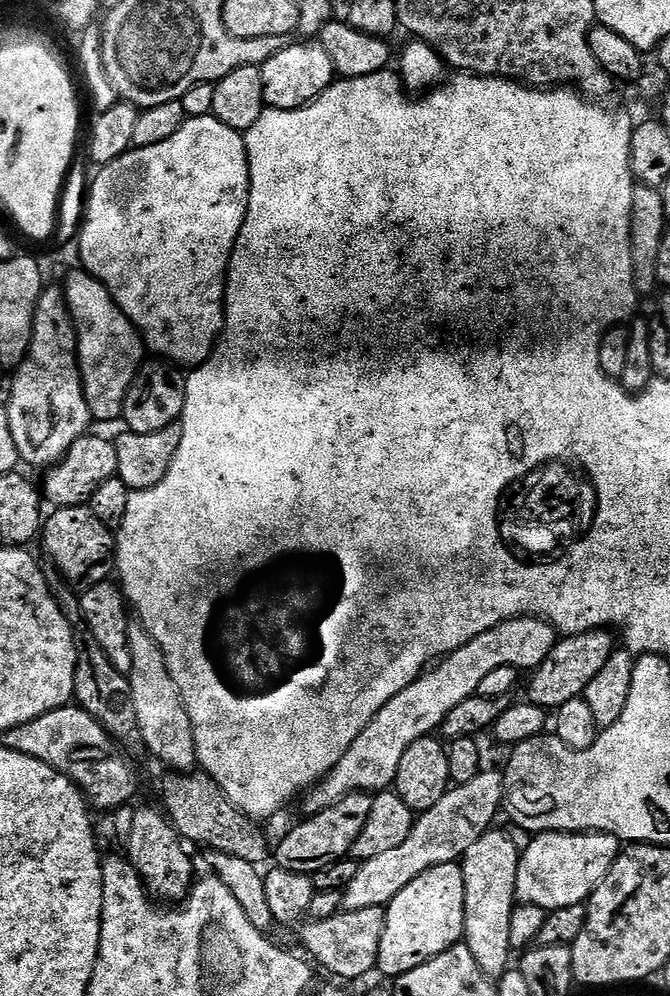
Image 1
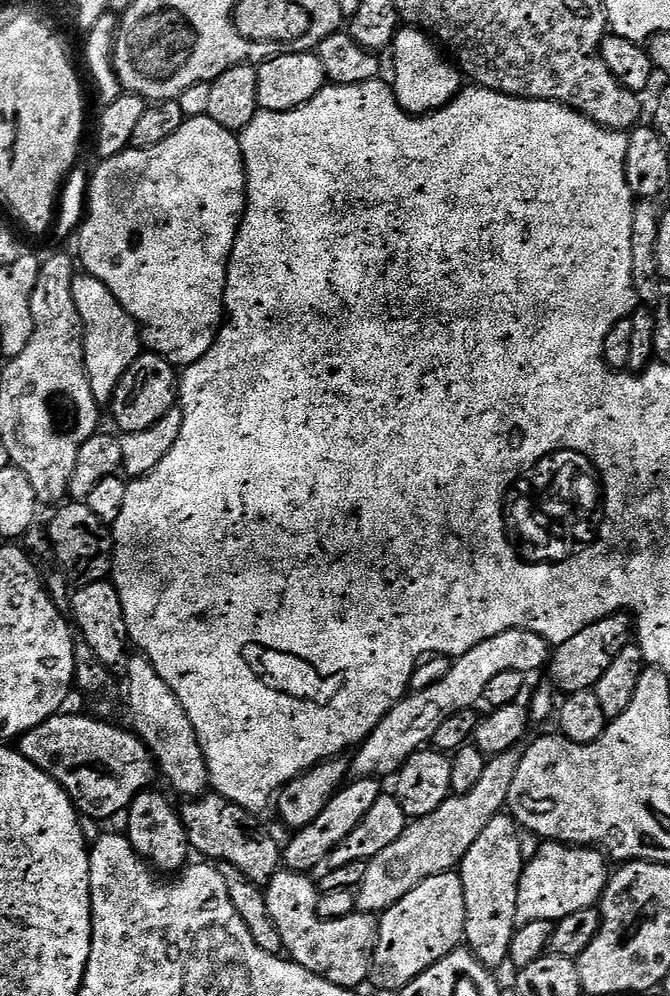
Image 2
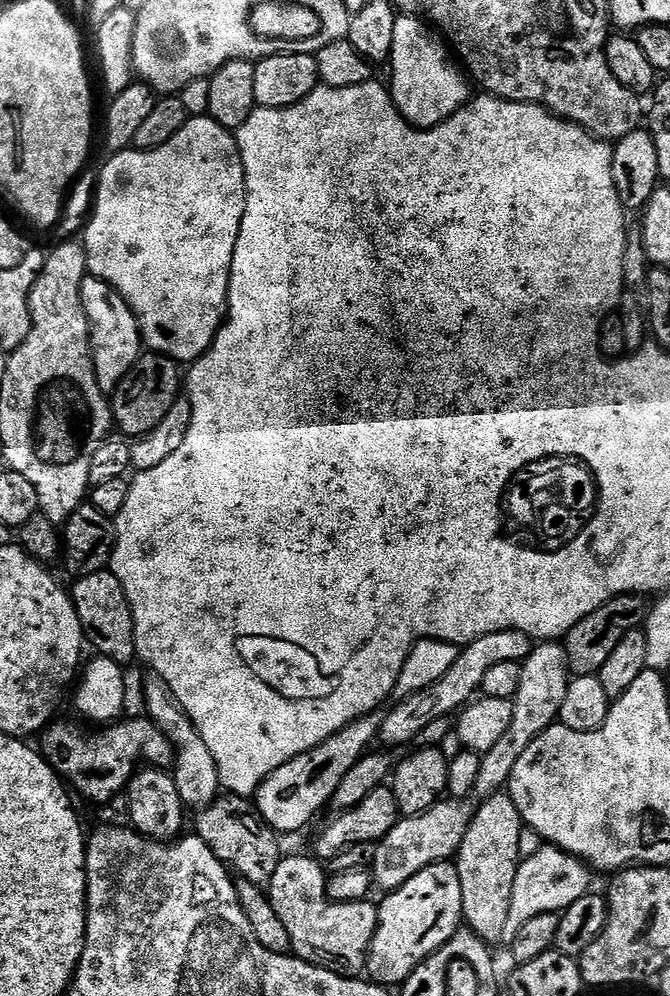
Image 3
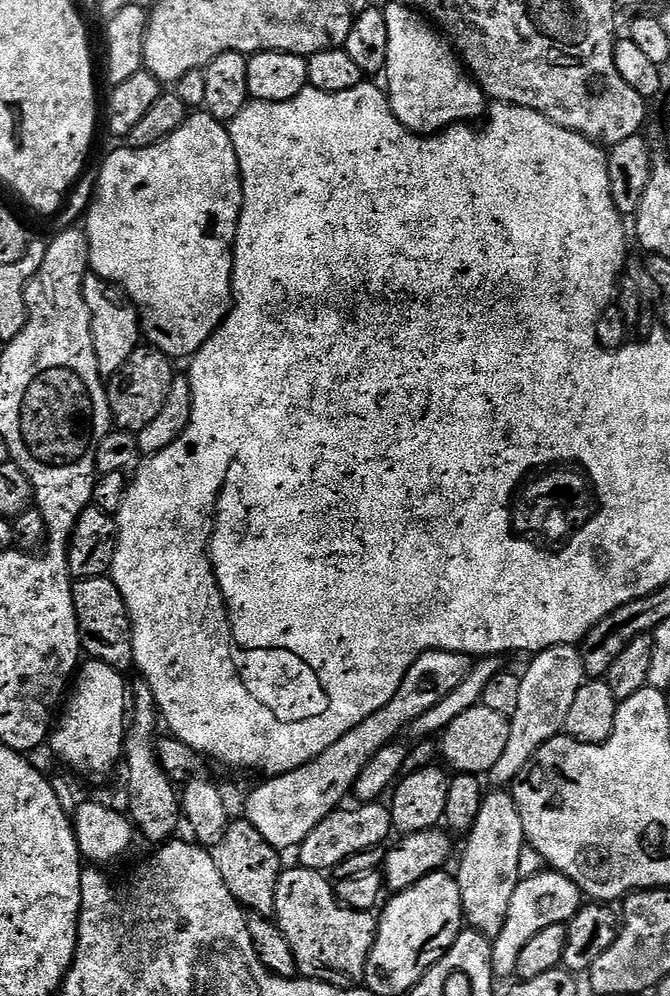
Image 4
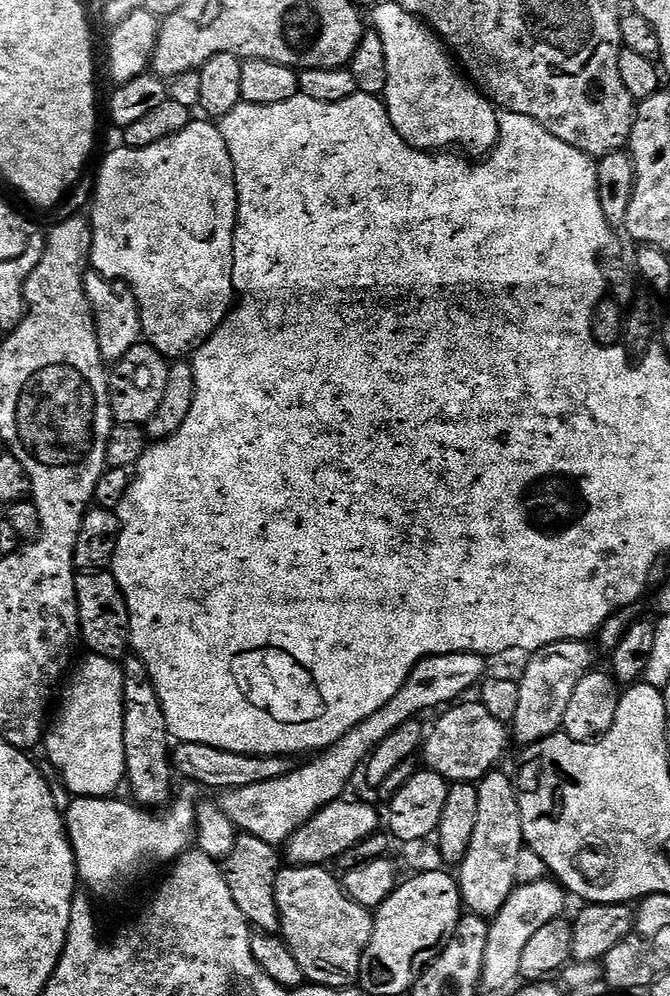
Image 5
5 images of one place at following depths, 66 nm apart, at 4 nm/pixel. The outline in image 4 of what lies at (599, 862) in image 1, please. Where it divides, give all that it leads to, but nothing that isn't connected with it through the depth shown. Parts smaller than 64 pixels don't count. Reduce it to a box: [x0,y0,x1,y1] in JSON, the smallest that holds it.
[490,870,582,977]

